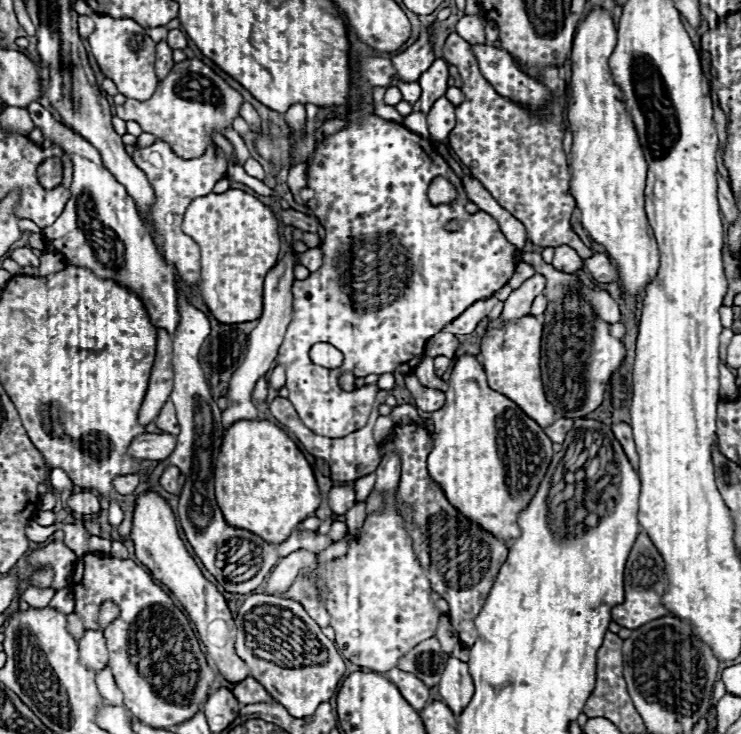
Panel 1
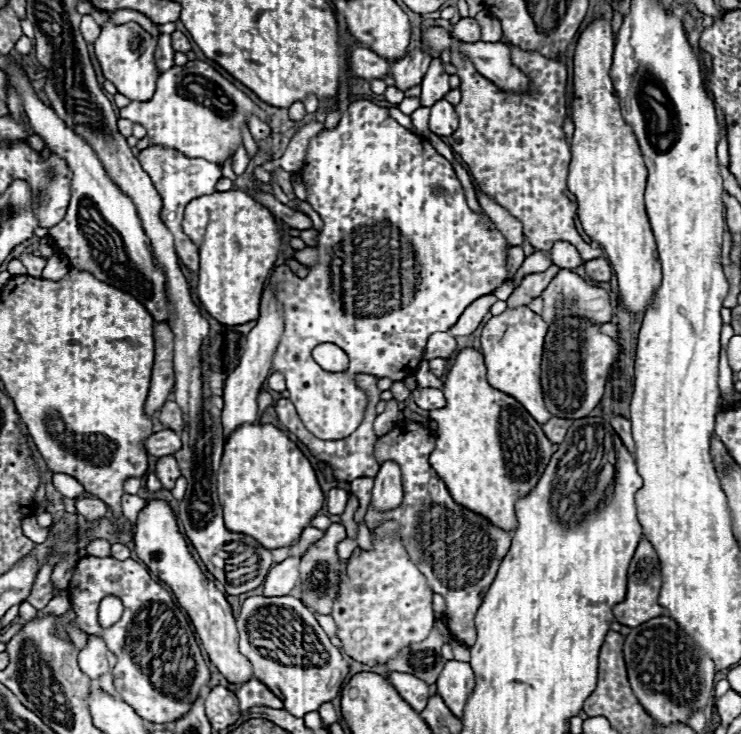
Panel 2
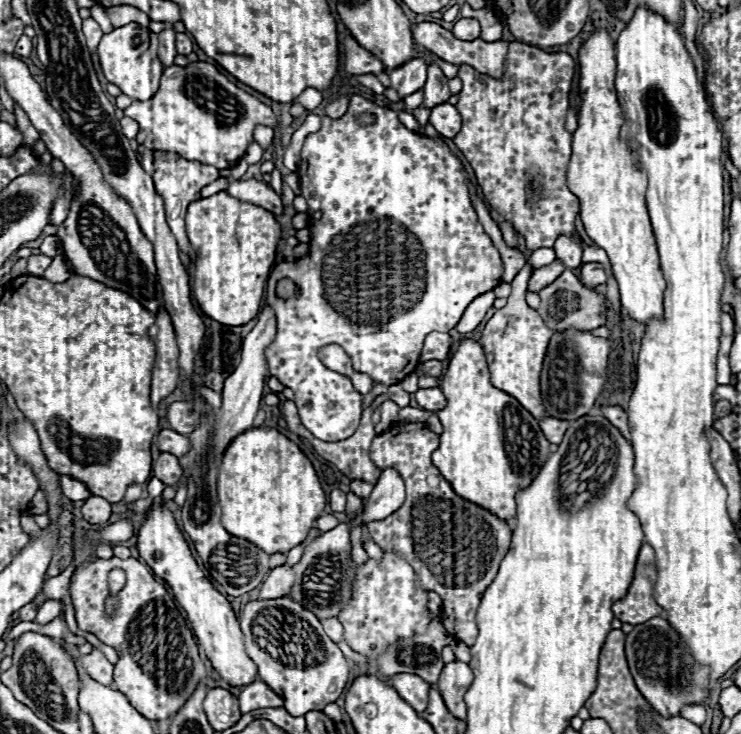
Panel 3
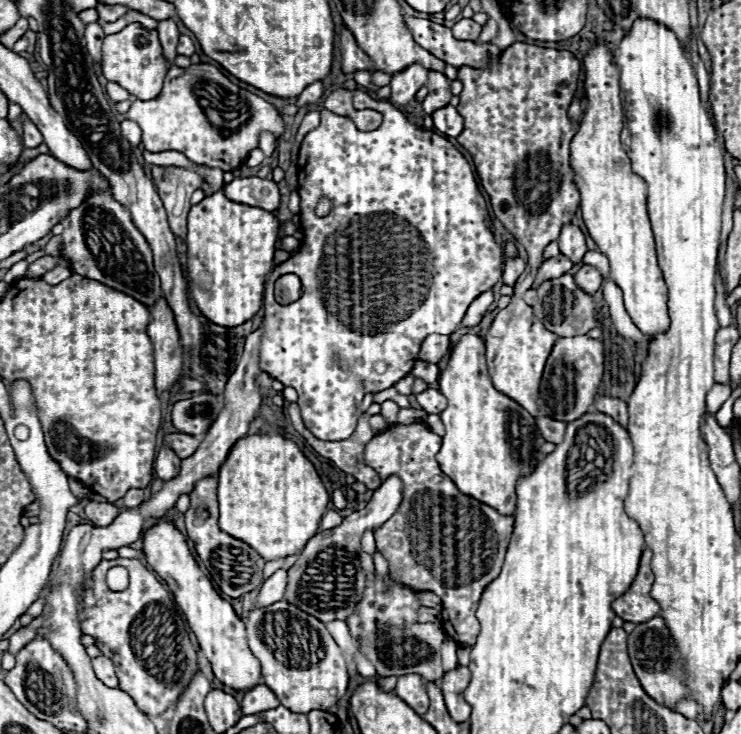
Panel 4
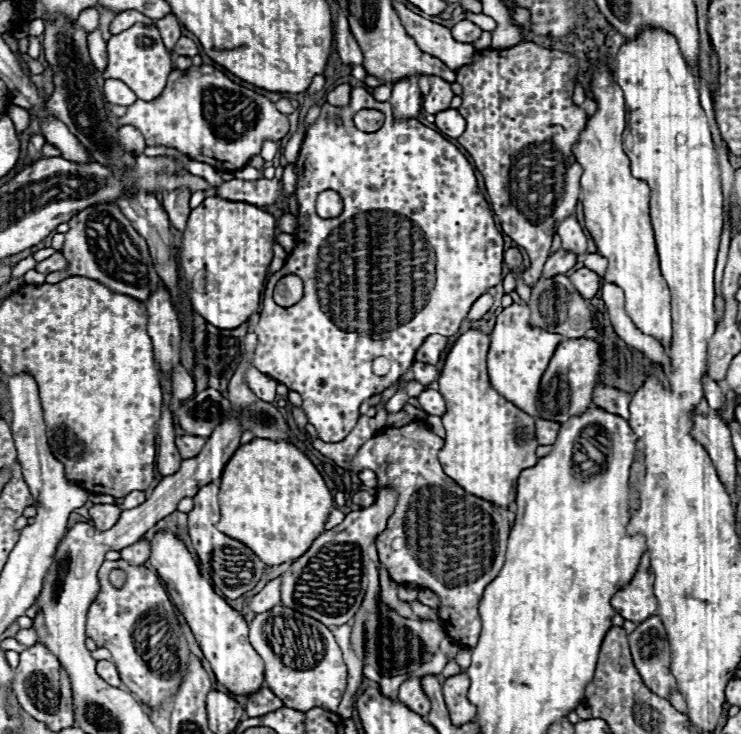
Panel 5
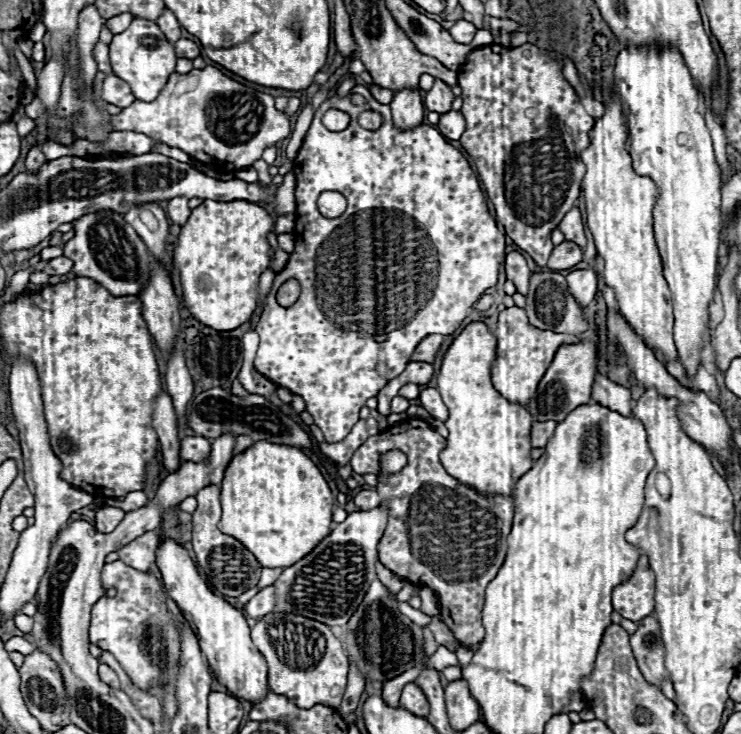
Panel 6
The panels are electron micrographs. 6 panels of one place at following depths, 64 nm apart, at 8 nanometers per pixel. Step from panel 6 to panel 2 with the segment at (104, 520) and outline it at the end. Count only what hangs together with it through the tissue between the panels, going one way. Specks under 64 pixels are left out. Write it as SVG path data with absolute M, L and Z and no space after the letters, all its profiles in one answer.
M96 496L78 498L76 508L78 508L78 514L82 514L88 522L96 522L96 520L104 518L106 512L108 512L108 504L104 504L104 502L102 502L100 498L96 498Z

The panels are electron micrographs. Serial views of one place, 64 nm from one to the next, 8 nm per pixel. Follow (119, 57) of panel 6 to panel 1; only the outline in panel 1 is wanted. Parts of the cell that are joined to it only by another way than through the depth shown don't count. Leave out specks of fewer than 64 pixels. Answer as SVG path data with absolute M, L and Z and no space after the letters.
M92 14L92 18L96 22L96 30L87 38L87 42L102 74L110 78L116 84L118 92L124 94L126 98L140 102L148 100L158 84L154 72L156 42L146 34L146 30L140 24L136 24L130 18L112 20L110 16L98 16L98 14Z

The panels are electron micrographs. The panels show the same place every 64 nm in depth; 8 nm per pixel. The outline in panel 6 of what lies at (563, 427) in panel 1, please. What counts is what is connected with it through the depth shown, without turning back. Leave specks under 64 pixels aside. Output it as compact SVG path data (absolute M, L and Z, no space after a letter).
M548 420L548 422L534 422L534 424L532 424L532 432L530 432L530 442L532 442L532 446L534 446L534 448L546 446L548 438L554 434L554 428L556 428L556 424L554 424L552 420Z

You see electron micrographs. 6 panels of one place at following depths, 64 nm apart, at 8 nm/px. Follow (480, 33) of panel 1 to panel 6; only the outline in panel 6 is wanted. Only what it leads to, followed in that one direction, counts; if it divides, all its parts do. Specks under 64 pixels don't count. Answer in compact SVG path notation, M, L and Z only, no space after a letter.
M458 20L458 22L450 28L450 34L452 34L452 38L454 38L458 44L470 44L472 38L474 38L474 34L476 34L476 28L474 28L474 24L470 24L470 22L466 22L466 20Z

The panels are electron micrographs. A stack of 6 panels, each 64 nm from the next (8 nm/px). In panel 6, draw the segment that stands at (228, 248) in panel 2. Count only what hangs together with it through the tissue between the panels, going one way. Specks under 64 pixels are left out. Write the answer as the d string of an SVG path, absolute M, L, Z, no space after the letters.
M204 200L198 208L192 210L190 218L182 226L178 234L178 248L174 250L174 266L180 274L184 302L190 314L204 326L214 330L234 330L250 320L256 308L256 286L260 274L270 264L270 244L268 234L274 228L272 216L254 202L232 200L232 202L216 202Z

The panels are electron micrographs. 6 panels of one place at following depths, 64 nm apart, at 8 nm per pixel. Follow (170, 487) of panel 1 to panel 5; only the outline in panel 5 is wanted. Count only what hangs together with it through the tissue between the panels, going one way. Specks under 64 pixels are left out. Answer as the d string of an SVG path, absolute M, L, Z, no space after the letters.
M162 404L158 420L158 470L162 476L170 476L180 468L182 456L176 448L176 428L174 428L174 416L166 404Z

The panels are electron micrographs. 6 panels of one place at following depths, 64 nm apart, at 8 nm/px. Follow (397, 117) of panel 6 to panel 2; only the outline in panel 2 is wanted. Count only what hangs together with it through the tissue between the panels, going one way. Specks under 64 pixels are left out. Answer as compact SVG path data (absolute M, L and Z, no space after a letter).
M416 48L416 50L408 52L404 58L392 62L390 76L394 78L394 86L400 88L402 92L406 92L414 86L420 86L430 60L432 60L432 56L428 52Z

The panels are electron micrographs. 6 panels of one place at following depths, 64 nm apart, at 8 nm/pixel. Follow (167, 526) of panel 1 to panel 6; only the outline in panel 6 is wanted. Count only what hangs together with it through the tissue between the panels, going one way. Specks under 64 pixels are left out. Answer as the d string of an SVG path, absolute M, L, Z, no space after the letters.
M164 540L160 544L156 552L156 566L162 572L168 596L178 604L180 612L194 628L200 642L200 650L208 658L208 664L216 674L216 680L222 686L226 686L236 698L248 700L250 704L256 704L256 700L264 700L264 696L270 692L268 666L264 656L260 656L258 648L252 644L250 628L246 624L244 614L236 610L232 604L228 604L224 598L212 594L208 584L198 574L196 564L188 556L188 550L176 544L174 540Z

